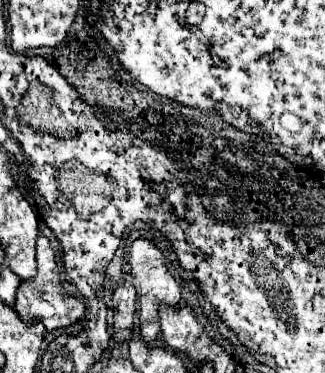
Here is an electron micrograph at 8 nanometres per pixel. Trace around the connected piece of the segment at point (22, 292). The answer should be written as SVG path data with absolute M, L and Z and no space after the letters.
M40 235L38 243L36 243L36 259L38 259L38 273L34 279L30 279L28 283L20 283L18 293L16 293L16 313L18 317L26 323L42 323L46 327L46 331L56 331L56 329L64 329L68 325L76 325L80 319L84 319L84 303L72 295L66 293L64 285L62 285L62 277L60 277L60 267L56 263L54 251L50 247L50 241Z

